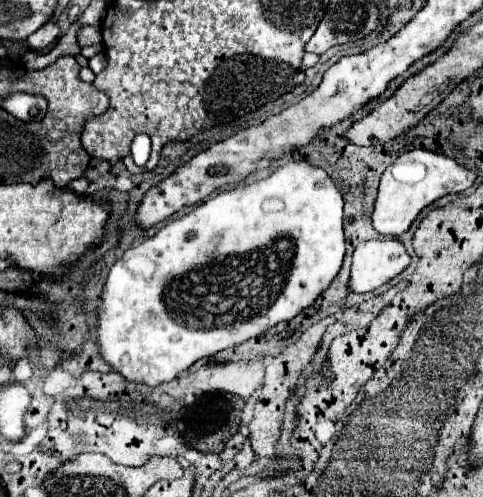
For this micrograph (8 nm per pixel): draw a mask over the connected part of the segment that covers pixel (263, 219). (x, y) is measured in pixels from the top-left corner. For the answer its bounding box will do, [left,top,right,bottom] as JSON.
[98,160,344,386]

